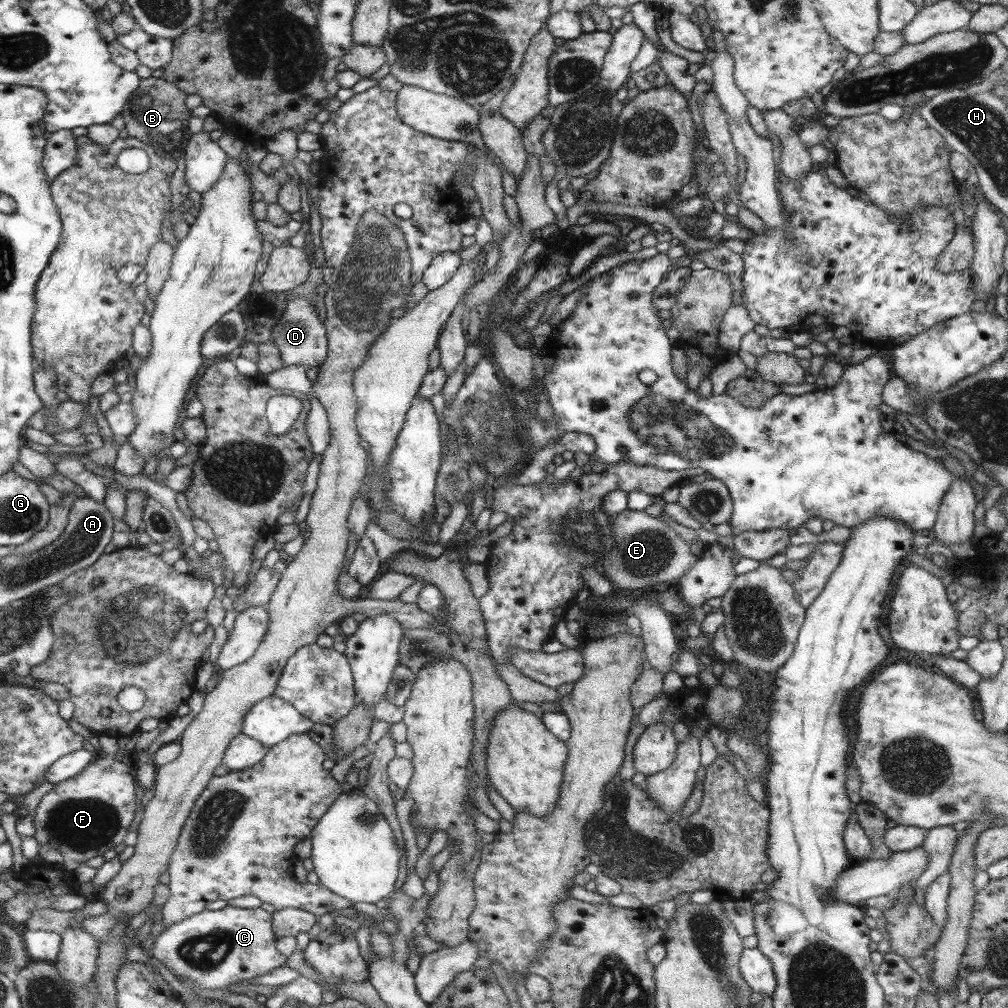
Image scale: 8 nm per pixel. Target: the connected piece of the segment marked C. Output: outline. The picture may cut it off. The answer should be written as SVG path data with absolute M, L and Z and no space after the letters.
M227 904L218 910L204 909L157 934L152 944L152 957L175 977L189 978L197 986L213 990L227 987L239 981L267 974L274 968L279 968L287 963L288 959L277 954L277 950L275 950L276 936L273 936L274 932L271 932L271 921L271 916L260 907L244 909Z

